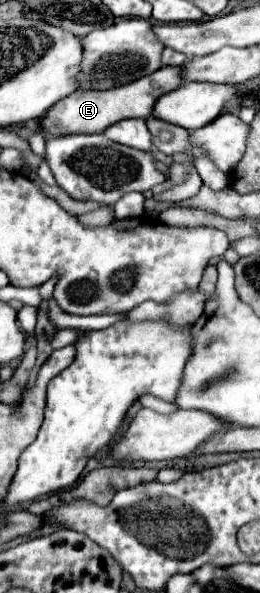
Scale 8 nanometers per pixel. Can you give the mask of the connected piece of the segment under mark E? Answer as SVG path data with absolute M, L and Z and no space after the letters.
M162 66L154 74L148 74L144 78L132 80L110 90L76 90L74 94L66 96L46 112L46 116L40 122L40 128L46 134L46 138L50 138L68 132L102 132L104 128L116 124L122 118L148 118L160 96L180 88L186 82L182 70L182 66Z

